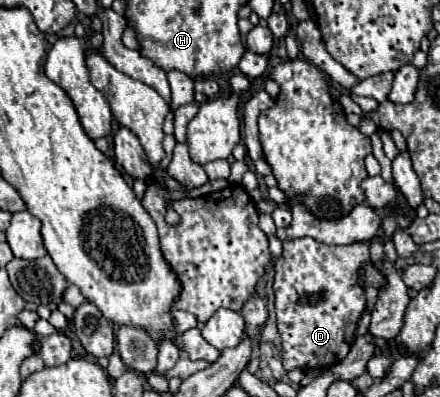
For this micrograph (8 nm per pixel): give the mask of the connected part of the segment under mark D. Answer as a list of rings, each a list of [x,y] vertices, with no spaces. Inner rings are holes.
[[[311,237],[283,243],[283,257],[275,259],[275,313],[279,333],[283,337],[283,365],[287,371],[301,367],[313,369],[333,365],[347,357],[361,313],[365,311],[365,291],[357,285],[353,269],[369,259],[365,243],[323,245]],[[323,291],[323,301],[317,305],[299,305],[303,293]]]

